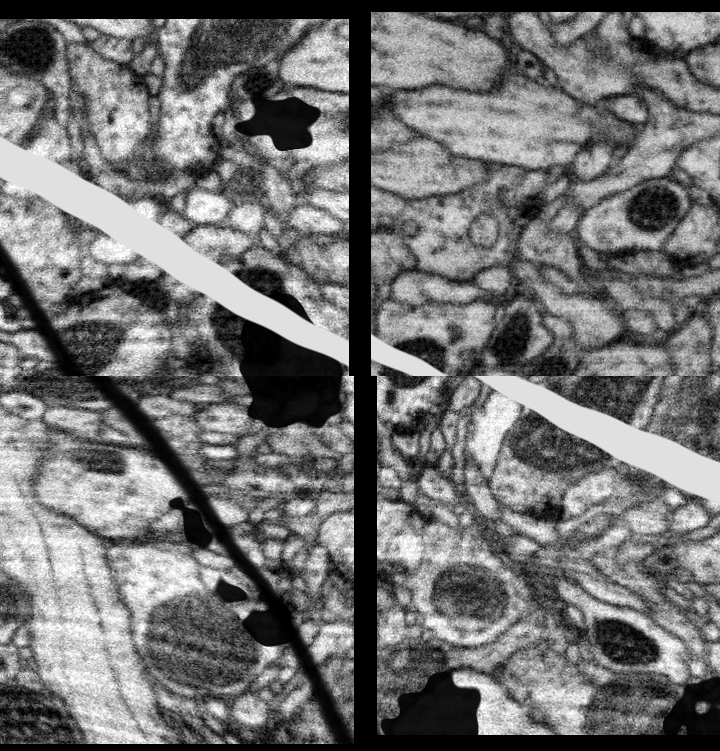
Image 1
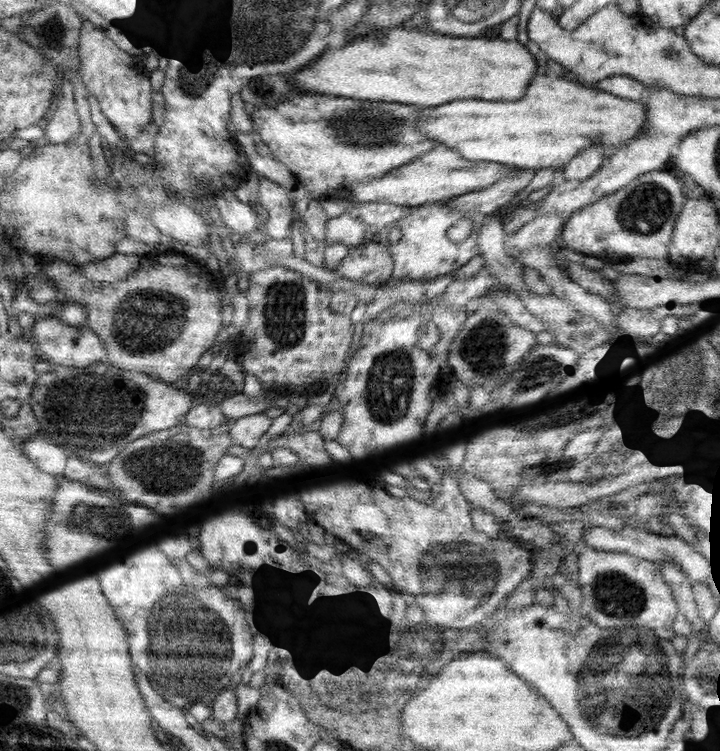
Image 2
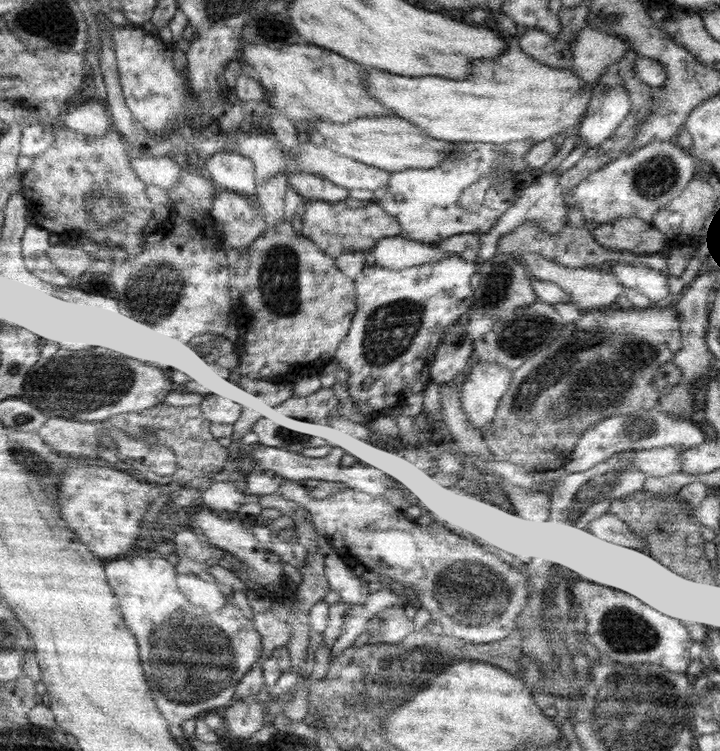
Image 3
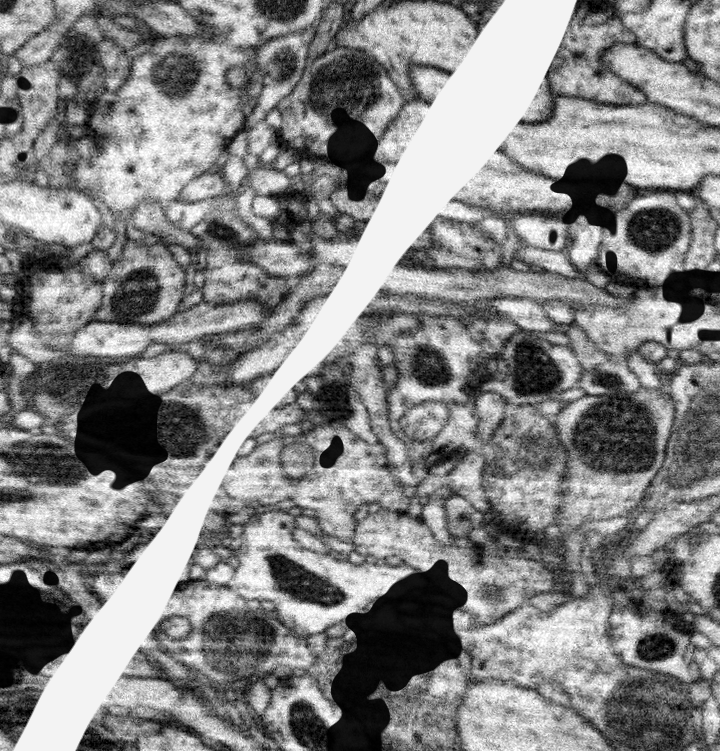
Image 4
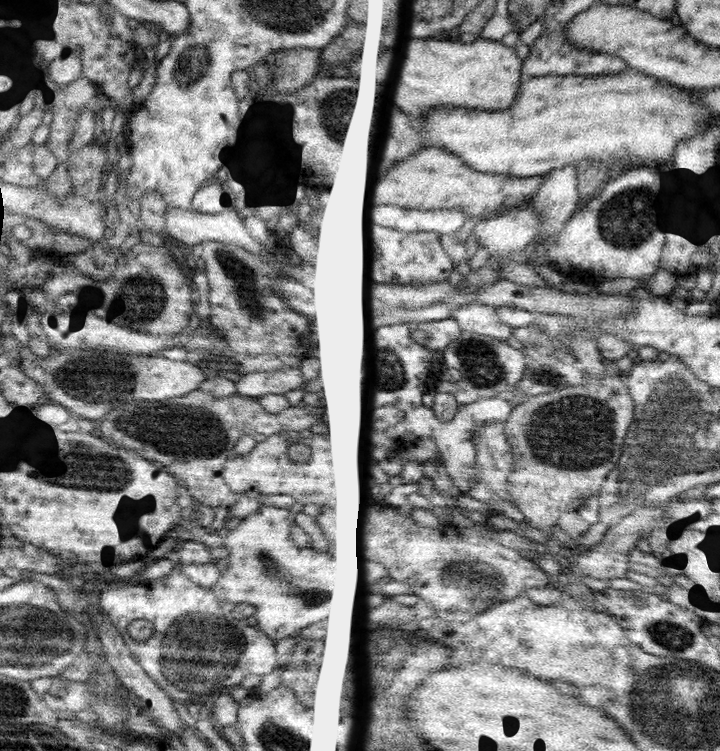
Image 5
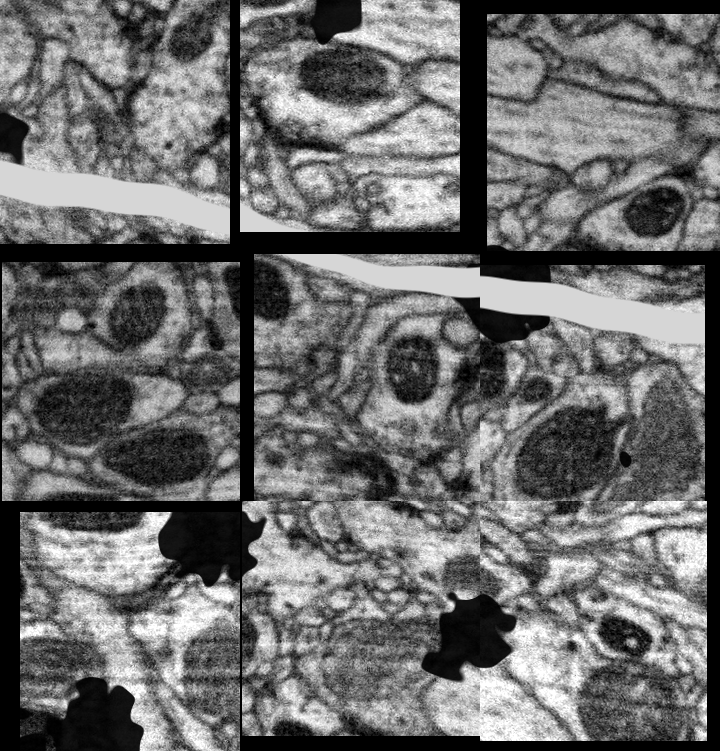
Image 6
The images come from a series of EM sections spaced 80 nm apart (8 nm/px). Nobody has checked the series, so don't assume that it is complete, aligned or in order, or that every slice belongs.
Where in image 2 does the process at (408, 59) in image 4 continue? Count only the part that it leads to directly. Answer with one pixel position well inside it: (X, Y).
(405, 66)

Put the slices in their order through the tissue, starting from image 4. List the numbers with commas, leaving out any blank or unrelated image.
4, 5, 6, 2, 1, 3

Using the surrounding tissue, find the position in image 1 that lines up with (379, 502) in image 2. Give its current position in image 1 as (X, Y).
(416, 529)

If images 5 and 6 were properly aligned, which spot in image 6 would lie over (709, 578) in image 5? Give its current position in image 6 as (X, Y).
(680, 579)

